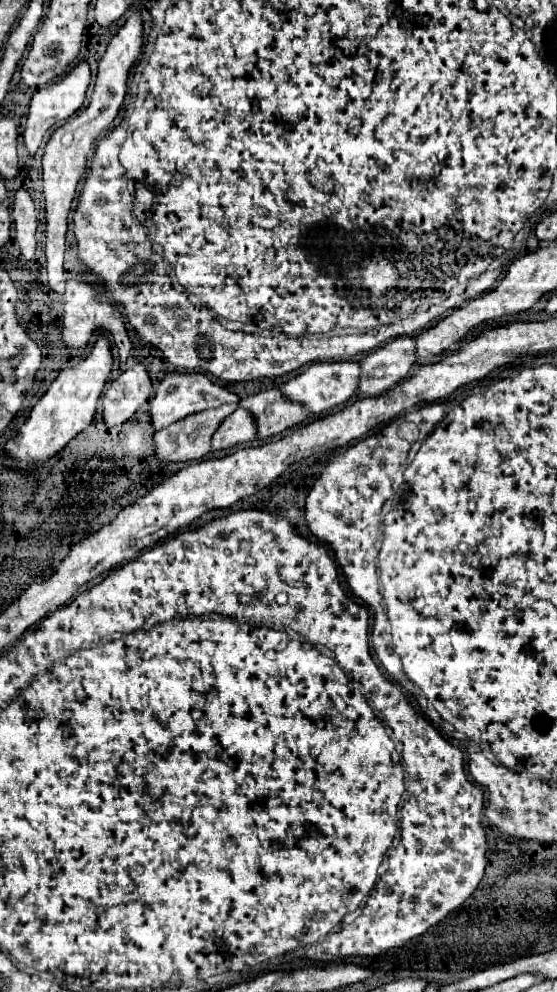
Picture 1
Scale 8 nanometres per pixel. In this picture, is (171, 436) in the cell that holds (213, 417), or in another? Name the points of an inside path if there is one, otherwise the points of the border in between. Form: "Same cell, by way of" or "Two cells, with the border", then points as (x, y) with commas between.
Same cell, by way of (191, 426)

